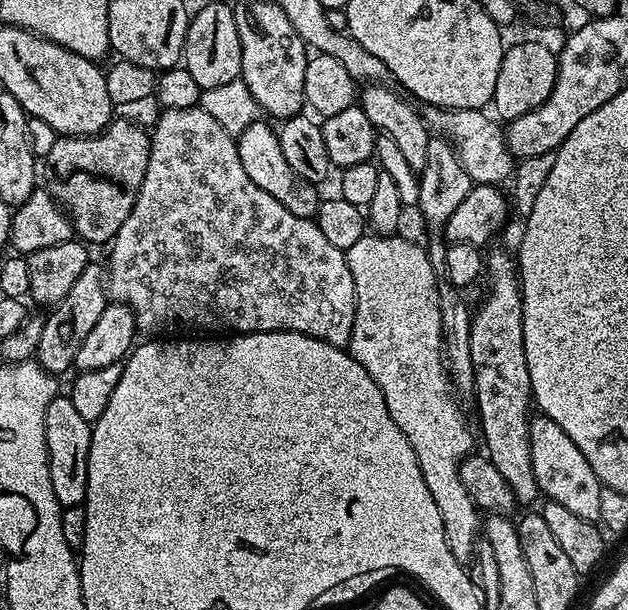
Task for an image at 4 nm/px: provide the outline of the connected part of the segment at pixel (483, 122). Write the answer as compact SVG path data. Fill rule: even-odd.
M432 108L429 113L426 116L427 123L435 131L437 128L440 131L437 133L443 139L451 140L466 174L470 174L473 185L494 184L500 186L503 185L503 180L511 178L514 157L508 149L508 139L504 136L504 128L491 115L488 117L487 111L479 108L457 108L455 110Z

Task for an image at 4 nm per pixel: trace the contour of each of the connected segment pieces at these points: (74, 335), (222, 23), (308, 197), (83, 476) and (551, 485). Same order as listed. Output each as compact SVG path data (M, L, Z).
M90 262L82 270L82 274L78 274L78 282L70 286L70 294L66 294L66 298L62 298L60 303L49 311L52 313L44 316L42 338L38 341L35 363L44 371L53 374L61 374L60 372L66 371L68 367L71 369L76 362L78 346L86 342L86 334L94 330L98 318L102 318L102 310L109 303L105 265Z
M231 3L208 4L197 12L195 9L188 21L182 64L194 74L194 82L198 82L201 90L226 86L226 82L240 79L242 42L238 42L238 26L234 22Z
M263 122L246 126L246 130L236 140L236 149L238 158L242 158L242 166L246 169L246 174L250 174L250 182L254 182L254 186L262 186L266 194L278 198L278 202L282 202L282 206L286 206L290 214L298 214L298 218L307 220L315 217L322 199L321 189L302 178L302 174L295 172L290 167L290 162L286 162L286 157L282 155L282 142L275 127L271 128Z
M58 394L52 399L50 406L46 406L44 433L54 498L58 498L61 509L83 505L88 485L88 455L92 441L92 424L78 414L71 395Z
M540 414L529 423L528 433L532 439L532 465L534 466L534 478L538 482L541 493L548 500L558 502L566 506L574 514L581 516L583 520L593 522L601 519L600 511L600 479L596 472L586 462L582 450L578 450L576 443L547 416Z

